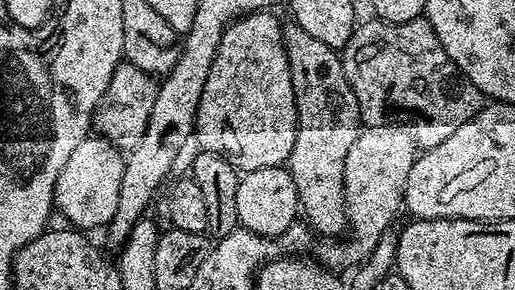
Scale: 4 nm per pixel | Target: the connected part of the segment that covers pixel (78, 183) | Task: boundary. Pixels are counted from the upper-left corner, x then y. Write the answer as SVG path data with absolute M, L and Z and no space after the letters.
M88 138L73 150L67 160L62 161L55 183L55 208L63 211L76 229L102 229L110 224L117 210L117 194L121 194L124 159L124 153L107 140Z

